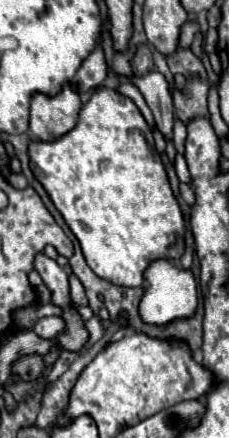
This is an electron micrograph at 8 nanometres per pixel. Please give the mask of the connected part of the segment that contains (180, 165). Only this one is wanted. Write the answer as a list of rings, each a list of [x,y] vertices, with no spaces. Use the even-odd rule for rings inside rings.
[[[177,153],[175,157],[175,171],[177,171],[177,177],[181,183],[191,183],[191,177],[189,177],[189,169],[187,169],[187,163],[185,163],[185,157]]]

